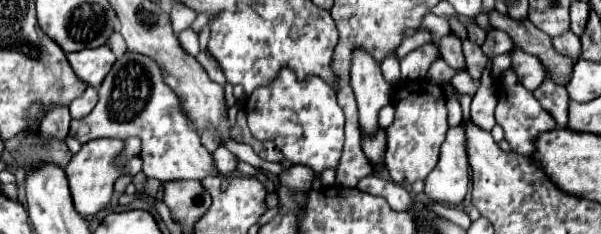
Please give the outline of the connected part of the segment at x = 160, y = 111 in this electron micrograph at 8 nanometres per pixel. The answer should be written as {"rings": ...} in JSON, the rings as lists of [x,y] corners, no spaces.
{"rings":[[[126,52],[114,62],[108,78],[100,86],[100,100],[84,120],[74,120],[70,134],[82,144],[94,138],[140,138],[142,140],[142,172],[160,182],[172,180],[200,180],[206,176],[220,176],[214,170],[210,152],[202,146],[194,122],[180,108],[178,94],[164,82],[160,66],[134,52]]]}

